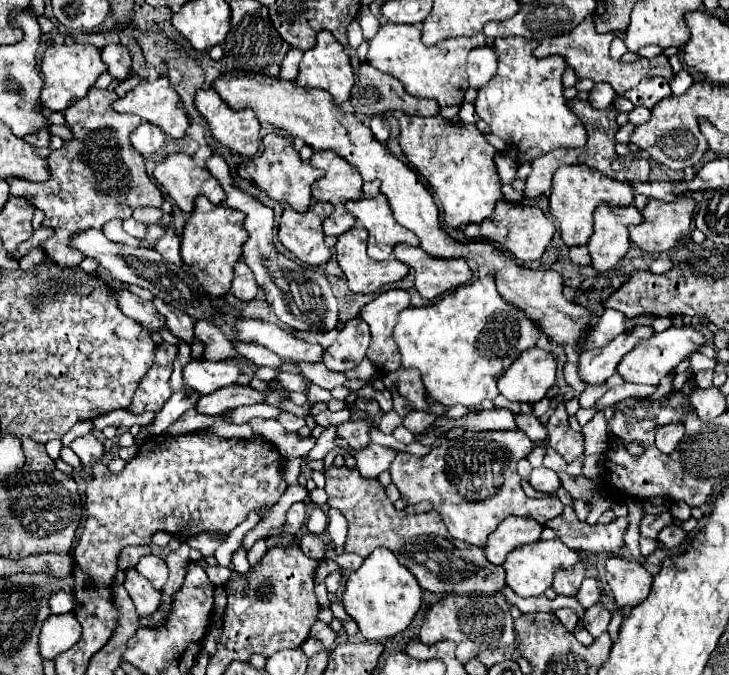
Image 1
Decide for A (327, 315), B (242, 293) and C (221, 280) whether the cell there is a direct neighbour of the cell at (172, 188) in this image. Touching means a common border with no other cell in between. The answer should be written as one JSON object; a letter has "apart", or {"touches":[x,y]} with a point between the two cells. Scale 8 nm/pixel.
{"A":{"touches":[216,180]},"B":"apart","C":{"touches":[207,199]}}

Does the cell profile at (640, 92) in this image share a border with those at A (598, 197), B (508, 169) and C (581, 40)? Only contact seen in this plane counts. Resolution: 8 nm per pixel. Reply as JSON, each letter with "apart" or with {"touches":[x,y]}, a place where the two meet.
{"A":"apart","B":"apart","C":{"touches":[645,78]}}

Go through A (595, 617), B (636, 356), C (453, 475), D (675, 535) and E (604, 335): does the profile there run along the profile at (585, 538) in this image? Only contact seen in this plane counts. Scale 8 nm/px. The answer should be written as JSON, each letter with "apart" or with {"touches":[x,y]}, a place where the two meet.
{"A":"apart","B":"apart","C":{"touches":[556,516]},"D":"apart","E":"apart"}

